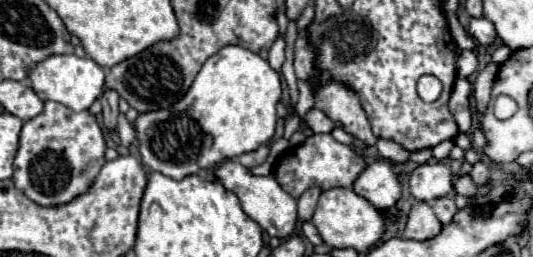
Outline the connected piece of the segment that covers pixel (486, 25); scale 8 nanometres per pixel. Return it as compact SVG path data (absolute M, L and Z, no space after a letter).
M485 17L481 19L471 19L471 25L469 25L469 33L477 39L479 45L491 45L495 39L497 39L497 31L493 27L493 23Z

